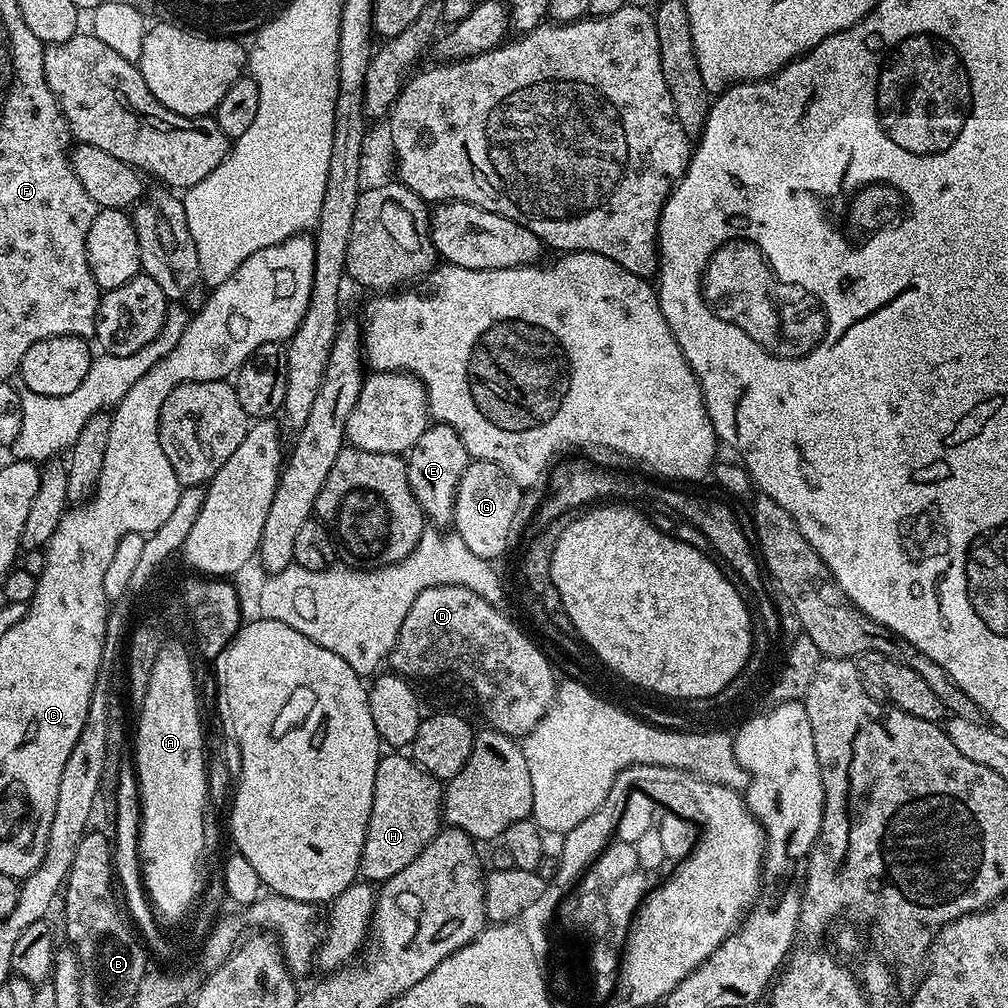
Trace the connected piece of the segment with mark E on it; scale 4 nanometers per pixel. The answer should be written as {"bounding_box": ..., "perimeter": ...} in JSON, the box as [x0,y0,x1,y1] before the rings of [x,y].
{"bounding_box":[406,423,470,525],"perimeter":[[[429,423],[428,429],[414,442],[414,446],[406,453],[408,481],[416,501],[425,517],[433,525],[451,525],[456,515],[456,491],[460,489],[460,479],[470,462],[470,457],[462,438],[448,424]]]}

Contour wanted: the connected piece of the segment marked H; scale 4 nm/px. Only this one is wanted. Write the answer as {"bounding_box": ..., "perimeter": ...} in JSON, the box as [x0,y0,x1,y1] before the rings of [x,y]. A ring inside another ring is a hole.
{"bounding_box":[359,754,442,882],"perimeter":[[[384,754],[381,755],[378,762],[378,770],[374,774],[374,802],[372,803],[372,813],[370,814],[370,822],[368,823],[368,833],[364,839],[362,846],[362,858],[360,859],[359,875],[368,882],[383,882],[394,878],[394,874],[398,874],[398,870],[406,870],[406,866],[410,866],[410,862],[414,862],[414,858],[418,858],[418,854],[422,854],[422,850],[430,843],[437,832],[442,828],[442,784],[436,777],[431,776],[425,768],[420,768],[416,761],[404,754]]]}

